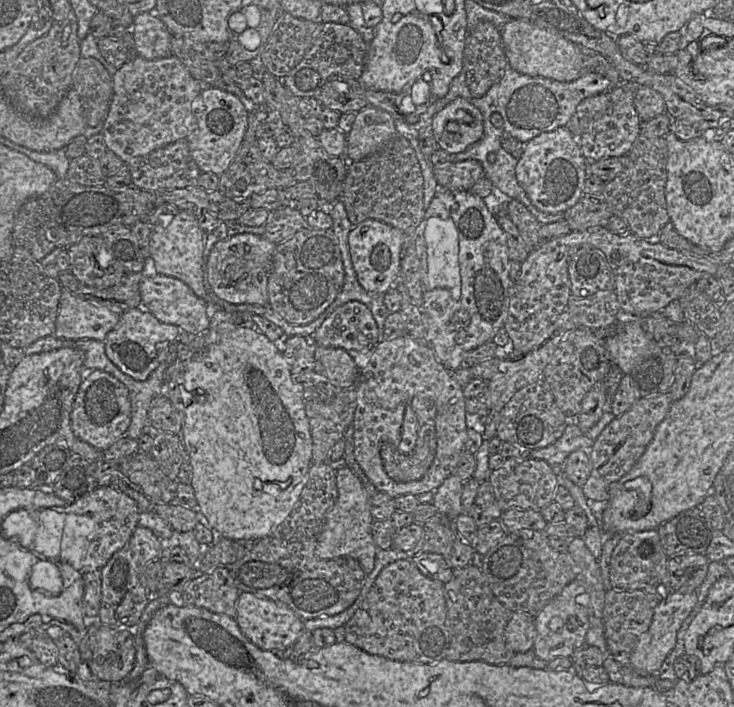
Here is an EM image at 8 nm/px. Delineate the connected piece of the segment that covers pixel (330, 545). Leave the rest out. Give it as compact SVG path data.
M348 467L336 471L338 496L335 504L327 512L317 539L315 555L319 559L334 559L349 556L356 559L364 573L368 575L375 566L378 547L372 535L374 521L370 512L370 495L361 480Z

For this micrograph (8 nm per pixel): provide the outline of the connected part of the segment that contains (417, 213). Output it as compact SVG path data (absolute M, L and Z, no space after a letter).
M396 135L377 152L355 162L347 160L347 175L339 195L353 226L366 219L383 221L403 234L401 257L416 242L416 228L424 216L423 175L410 142Z

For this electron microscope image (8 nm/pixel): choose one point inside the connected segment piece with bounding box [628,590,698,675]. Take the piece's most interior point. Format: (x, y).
(654, 645)

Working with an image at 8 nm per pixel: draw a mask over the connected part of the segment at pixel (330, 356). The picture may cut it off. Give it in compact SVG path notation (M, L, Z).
M316 345L315 359L323 363L324 375L338 388L354 387L360 369L346 350Z

